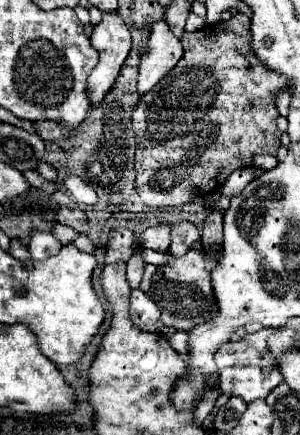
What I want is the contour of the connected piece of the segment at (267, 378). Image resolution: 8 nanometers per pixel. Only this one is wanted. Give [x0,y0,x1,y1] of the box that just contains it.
[216,327,284,403]

